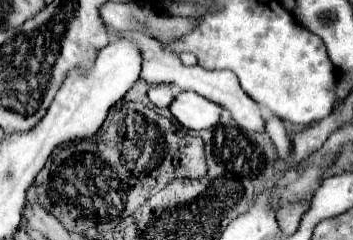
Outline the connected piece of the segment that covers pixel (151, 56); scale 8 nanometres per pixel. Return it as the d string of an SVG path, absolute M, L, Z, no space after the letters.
M119 32L117 36L131 40L141 50L141 58L143 58L143 68L141 68L141 76L139 76L141 80L145 80L149 84L175 84L179 90L193 90L193 92L225 106L231 112L233 120L243 130L265 132L263 112L259 110L257 102L243 92L243 88L237 82L237 76L233 72L229 72L229 70L205 70L201 66L183 66L177 54L165 54L165 50L161 50L161 44L155 38L145 36L141 32Z

